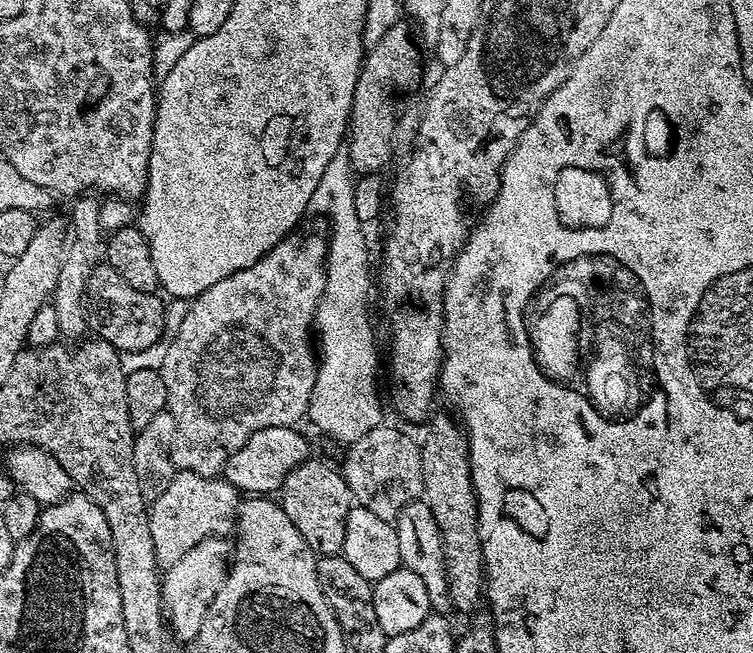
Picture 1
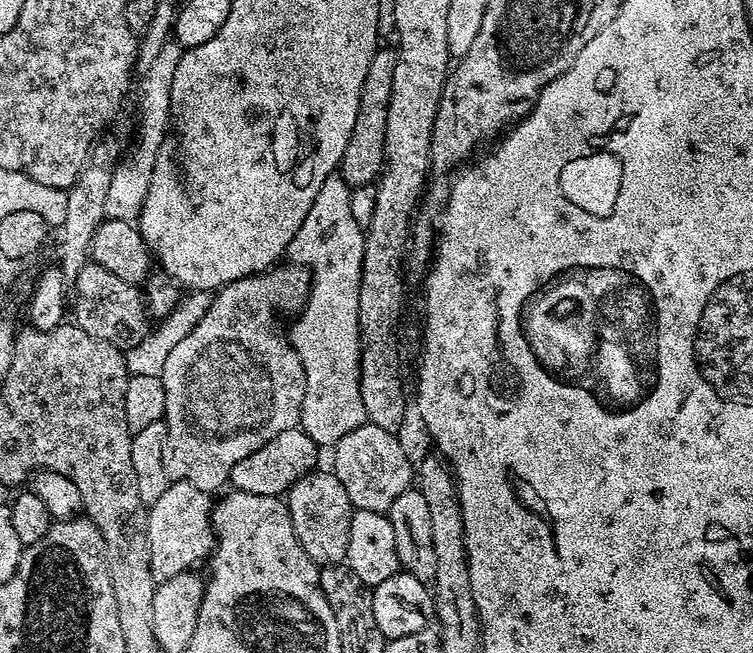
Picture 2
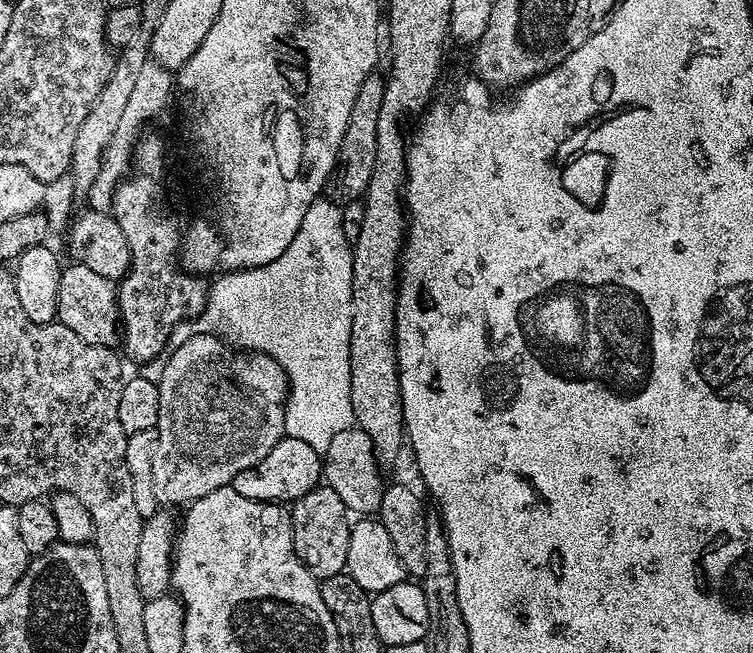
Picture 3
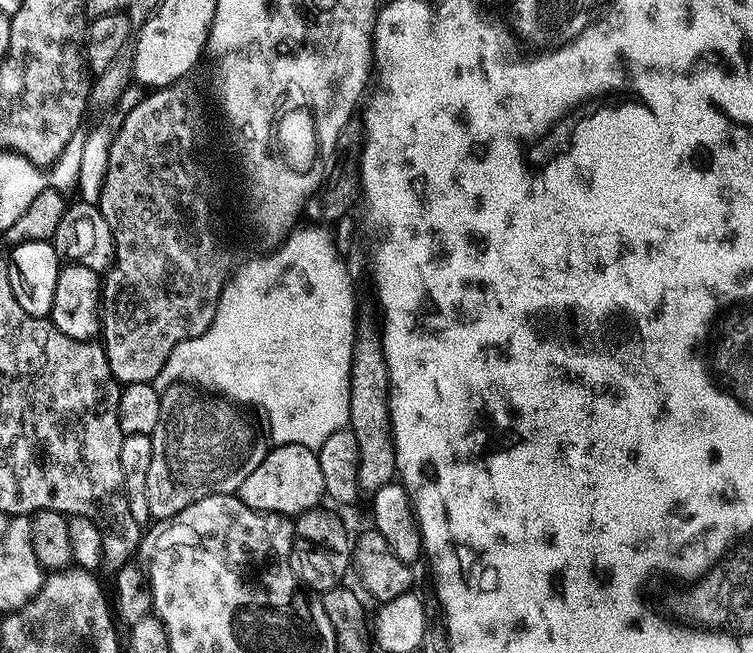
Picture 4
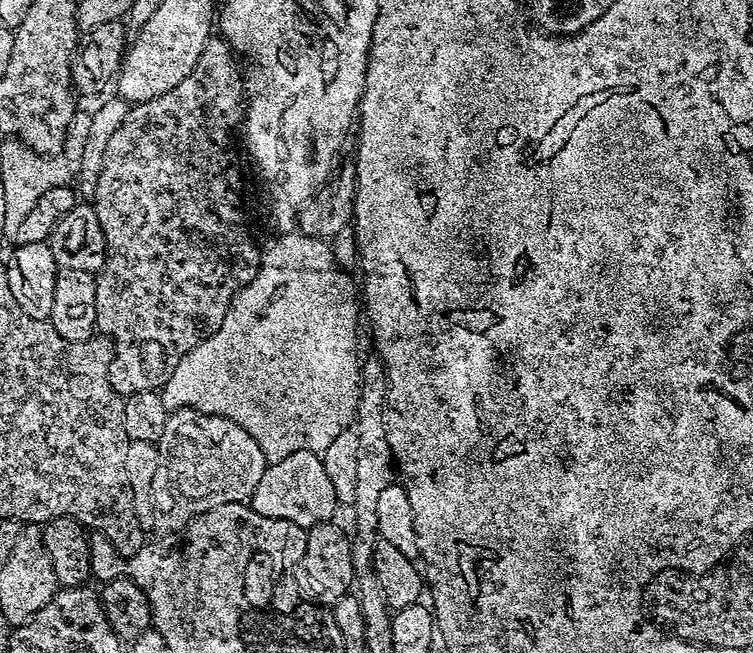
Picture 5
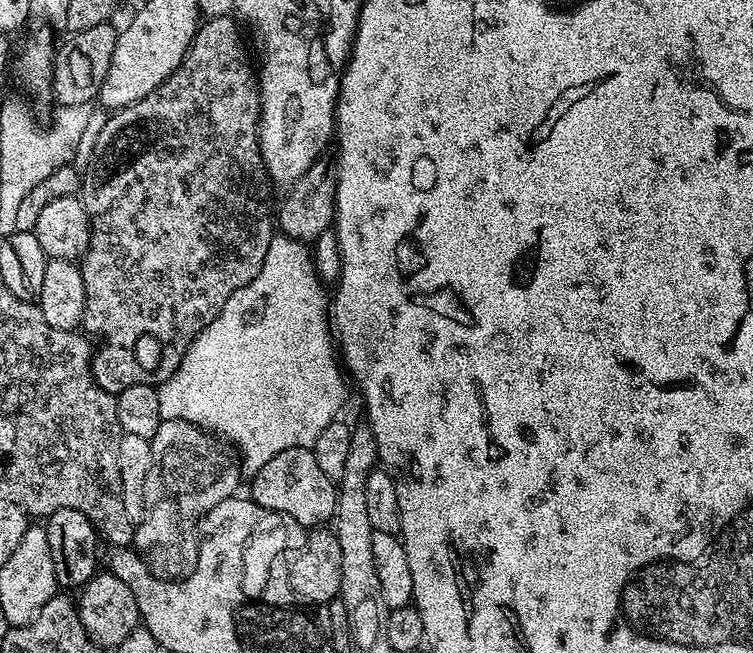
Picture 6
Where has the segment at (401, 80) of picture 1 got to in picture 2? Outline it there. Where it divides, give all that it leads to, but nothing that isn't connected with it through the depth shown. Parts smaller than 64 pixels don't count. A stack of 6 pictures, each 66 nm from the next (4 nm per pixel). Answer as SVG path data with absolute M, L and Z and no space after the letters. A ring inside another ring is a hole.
M379 49L366 70L365 81L358 100L357 117L347 138L346 150L340 160L338 174L346 186L355 188L372 184L383 171L385 144L385 110L388 108L390 90L393 88L394 56L389 50Z

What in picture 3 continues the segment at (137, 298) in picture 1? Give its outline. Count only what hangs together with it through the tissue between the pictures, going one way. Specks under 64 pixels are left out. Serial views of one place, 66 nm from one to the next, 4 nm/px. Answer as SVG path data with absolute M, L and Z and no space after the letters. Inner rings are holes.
M79 262L65 267L60 273L58 282L58 306L56 320L66 325L82 342L87 344L115 345L118 340L118 321L120 320L117 304L117 285L111 280L102 278L102 274L94 274L90 266Z

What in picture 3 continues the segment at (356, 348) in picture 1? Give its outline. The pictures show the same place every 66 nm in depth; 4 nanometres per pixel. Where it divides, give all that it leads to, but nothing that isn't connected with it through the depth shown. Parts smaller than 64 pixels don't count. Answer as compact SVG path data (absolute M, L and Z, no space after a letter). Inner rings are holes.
M317 198L306 210L306 218L302 218L302 226L298 226L298 234L294 234L294 242L286 246L286 251L274 262L257 268L243 268L241 272L226 272L215 277L216 281L210 284L210 312L216 320L224 319L230 335L236 339L237 349L251 350L256 354L273 356L279 364L280 369L286 373L288 378L288 399L284 409L284 431L289 436L306 442L306 446L314 446L318 453L328 449L334 434L342 434L342 430L353 427L352 403L350 402L350 306L352 305L352 244L348 242L346 234L343 233L343 218L341 216L341 205L331 204L325 198Z

